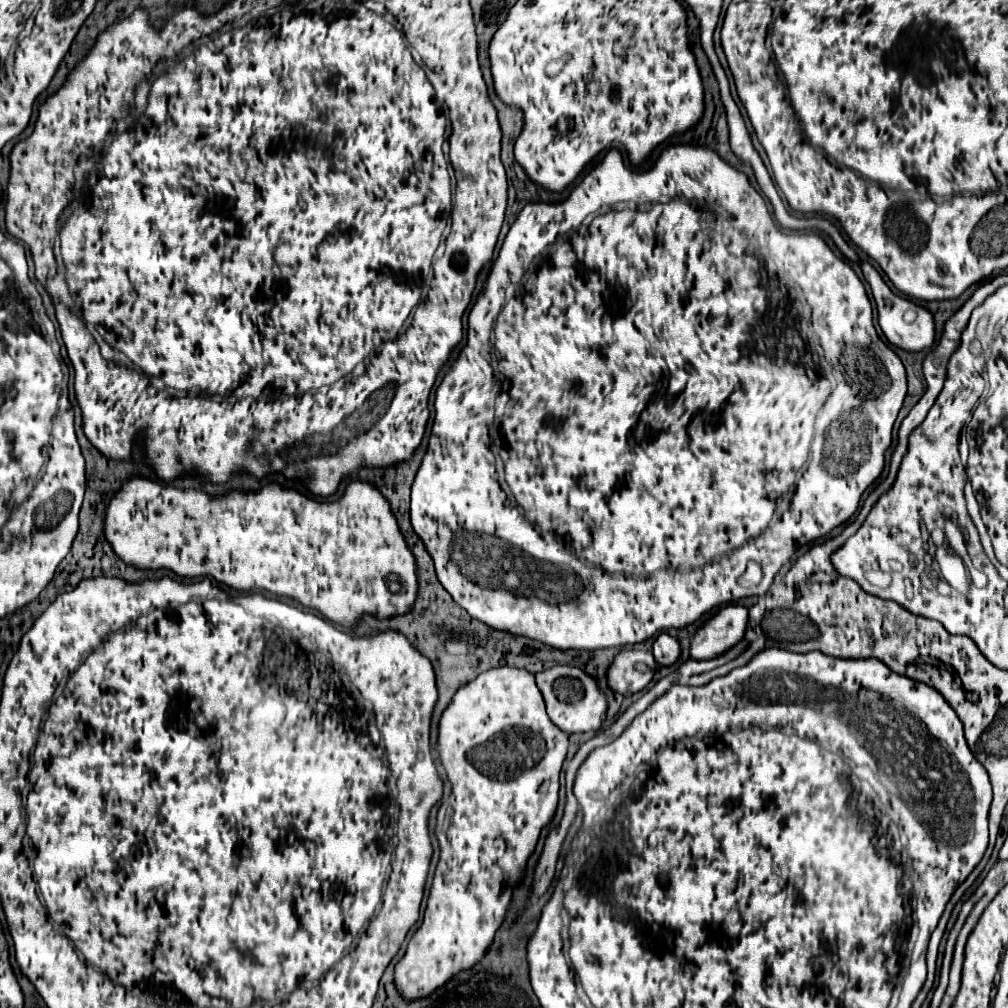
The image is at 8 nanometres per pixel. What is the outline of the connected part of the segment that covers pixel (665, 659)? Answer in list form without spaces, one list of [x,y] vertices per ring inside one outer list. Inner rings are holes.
[[[659,634],[655,644],[653,644],[653,656],[657,660],[657,664],[663,664],[663,666],[671,666],[677,662],[677,658],[681,656],[681,646],[679,646],[679,640],[669,636],[669,634]]]

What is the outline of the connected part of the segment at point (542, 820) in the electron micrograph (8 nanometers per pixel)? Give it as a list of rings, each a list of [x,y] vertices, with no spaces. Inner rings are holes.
[[[499,666],[499,668],[489,668],[487,672],[481,672],[475,680],[463,684],[455,696],[451,698],[451,704],[447,704],[447,708],[443,710],[441,718],[439,718],[439,734],[437,734],[437,754],[441,758],[441,764],[447,772],[447,778],[451,782],[451,796],[441,804],[439,808],[439,814],[437,814],[437,826],[435,826],[435,836],[439,840],[439,862],[437,862],[437,870],[435,870],[435,878],[433,878],[433,886],[429,890],[429,904],[427,904],[427,910],[423,912],[423,922],[421,926],[415,930],[411,942],[407,944],[407,952],[403,954],[403,958],[395,964],[395,988],[397,992],[401,994],[403,1000],[407,1002],[413,1002],[413,1000],[419,1000],[419,998],[427,998],[429,994],[433,994],[437,988],[445,986],[455,974],[459,974],[461,970],[469,970],[473,968],[475,964],[479,964],[483,960],[483,956],[487,954],[489,946],[493,944],[493,938],[495,938],[495,932],[499,930],[505,914],[507,914],[507,908],[509,908],[509,902],[511,902],[511,896],[513,896],[513,890],[515,886],[519,886],[523,874],[525,874],[525,868],[527,868],[527,860],[529,856],[533,854],[535,846],[537,846],[537,840],[541,836],[541,830],[553,820],[555,816],[555,810],[557,810],[557,804],[559,804],[559,772],[561,772],[561,766],[563,766],[563,760],[567,756],[567,746],[569,746],[569,734],[555,728],[555,724],[551,724],[547,712],[545,712],[545,704],[543,704],[543,696],[535,684],[535,676],[531,672],[527,672],[525,668],[511,668],[511,666]]]

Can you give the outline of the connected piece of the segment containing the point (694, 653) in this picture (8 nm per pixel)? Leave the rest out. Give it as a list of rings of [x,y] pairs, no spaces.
[[[725,606],[705,626],[697,630],[691,642],[691,658],[717,658],[743,640],[749,620],[749,608]]]

